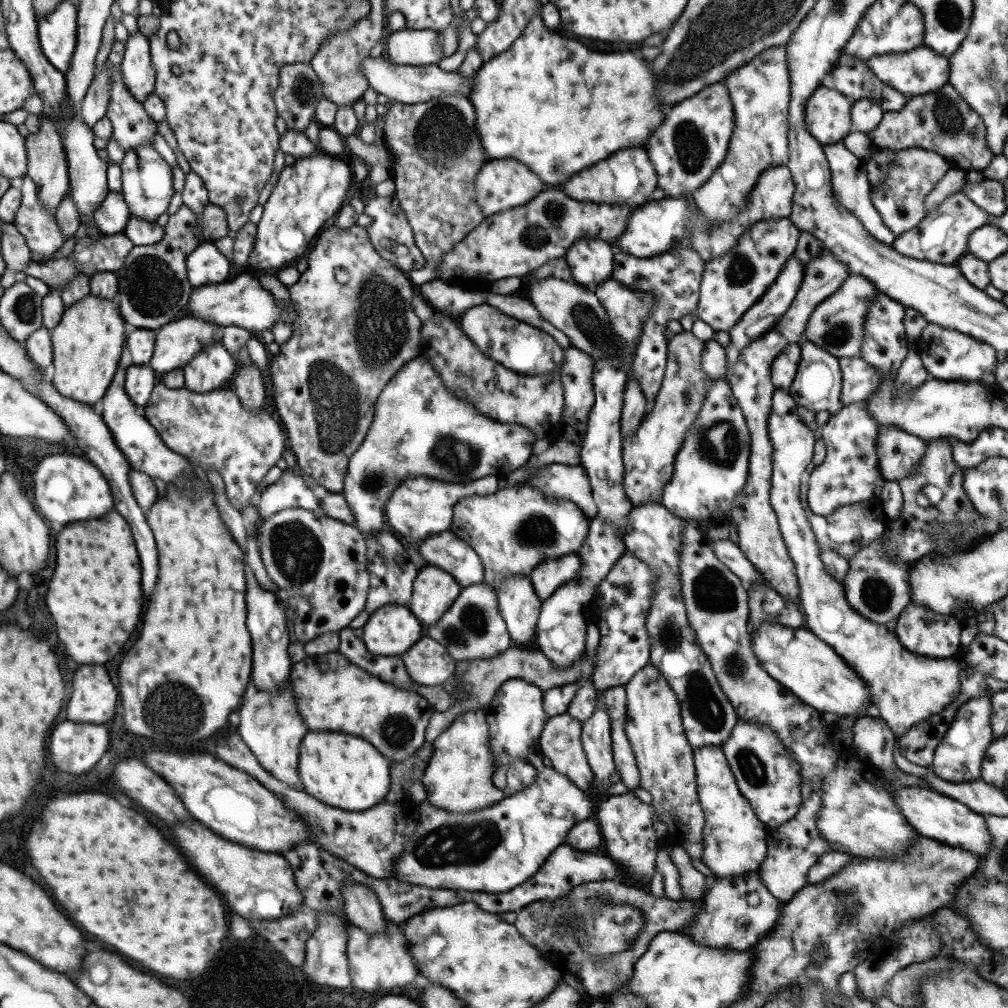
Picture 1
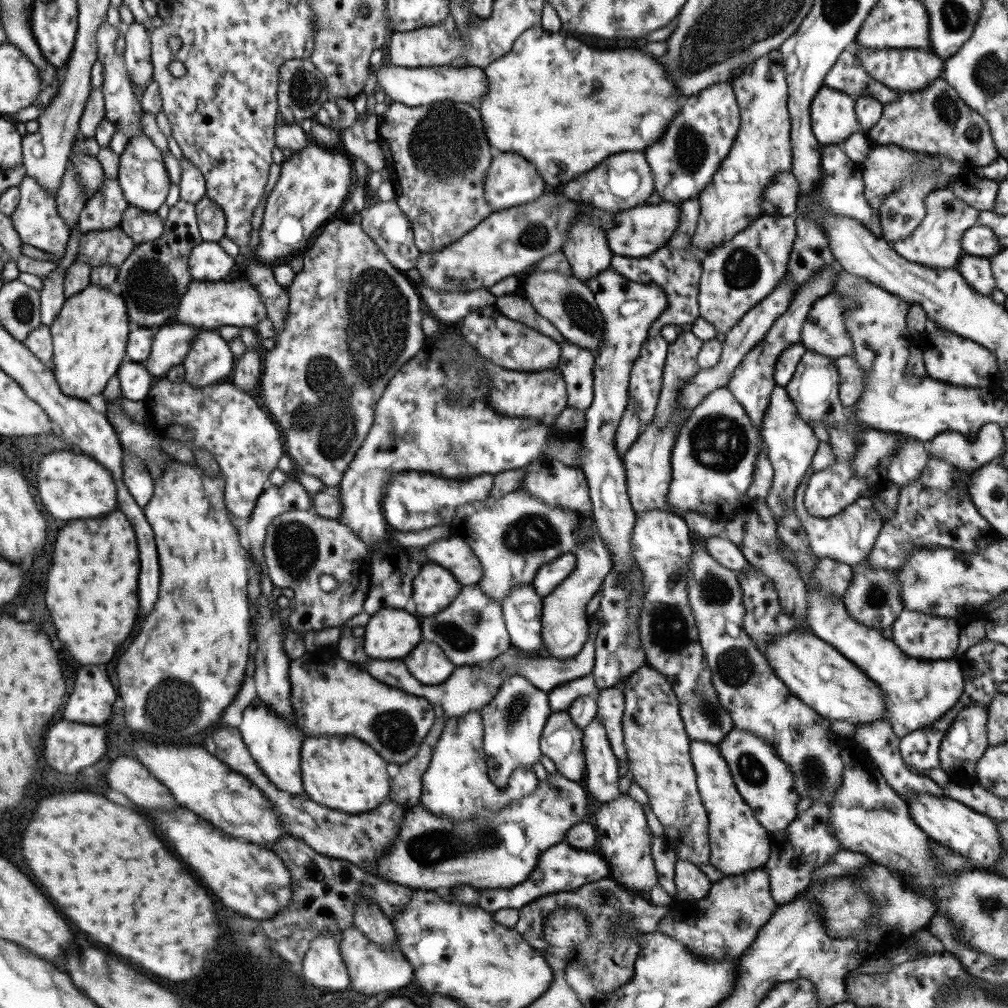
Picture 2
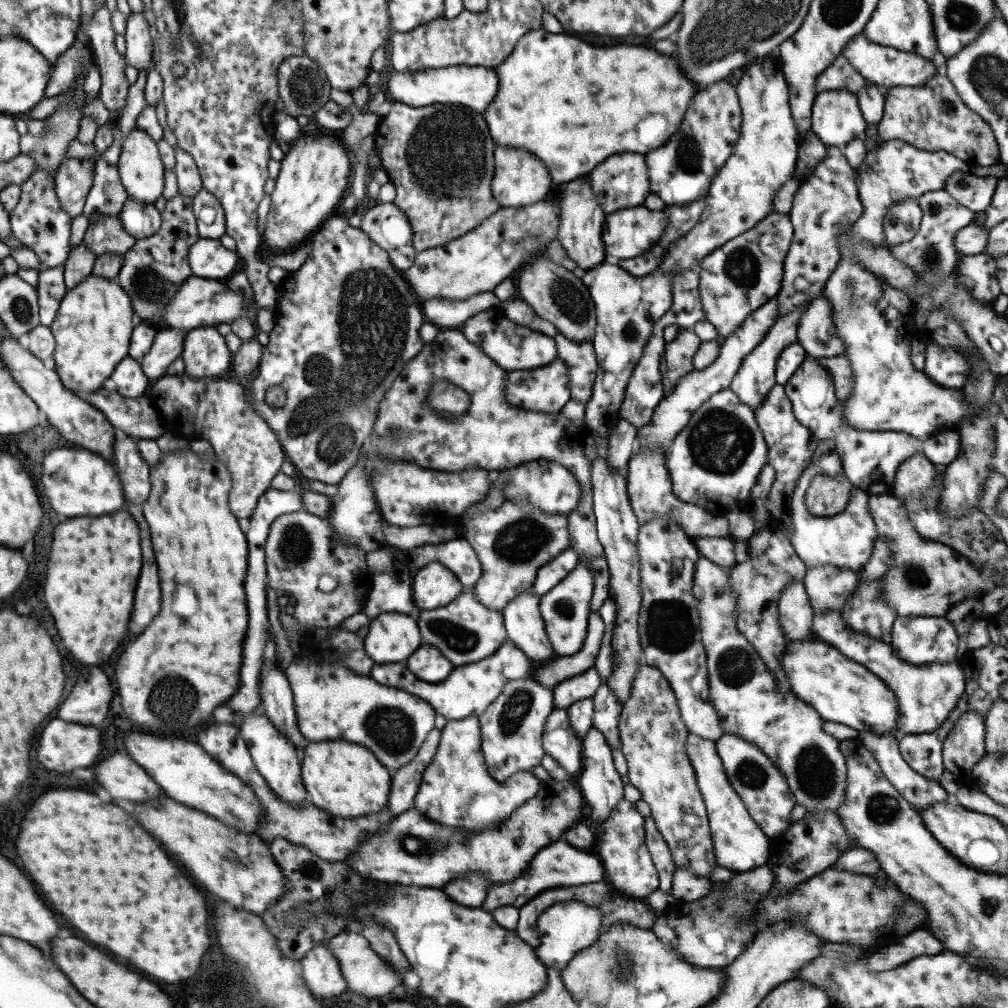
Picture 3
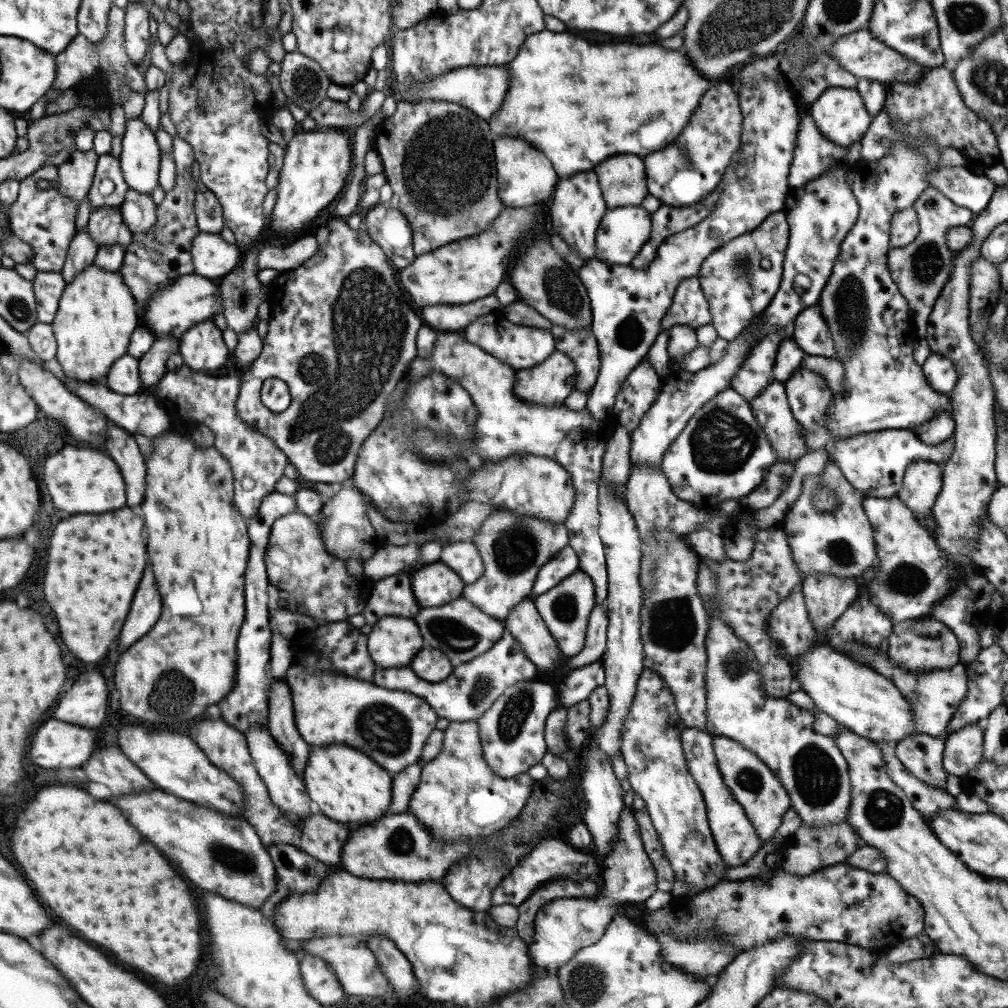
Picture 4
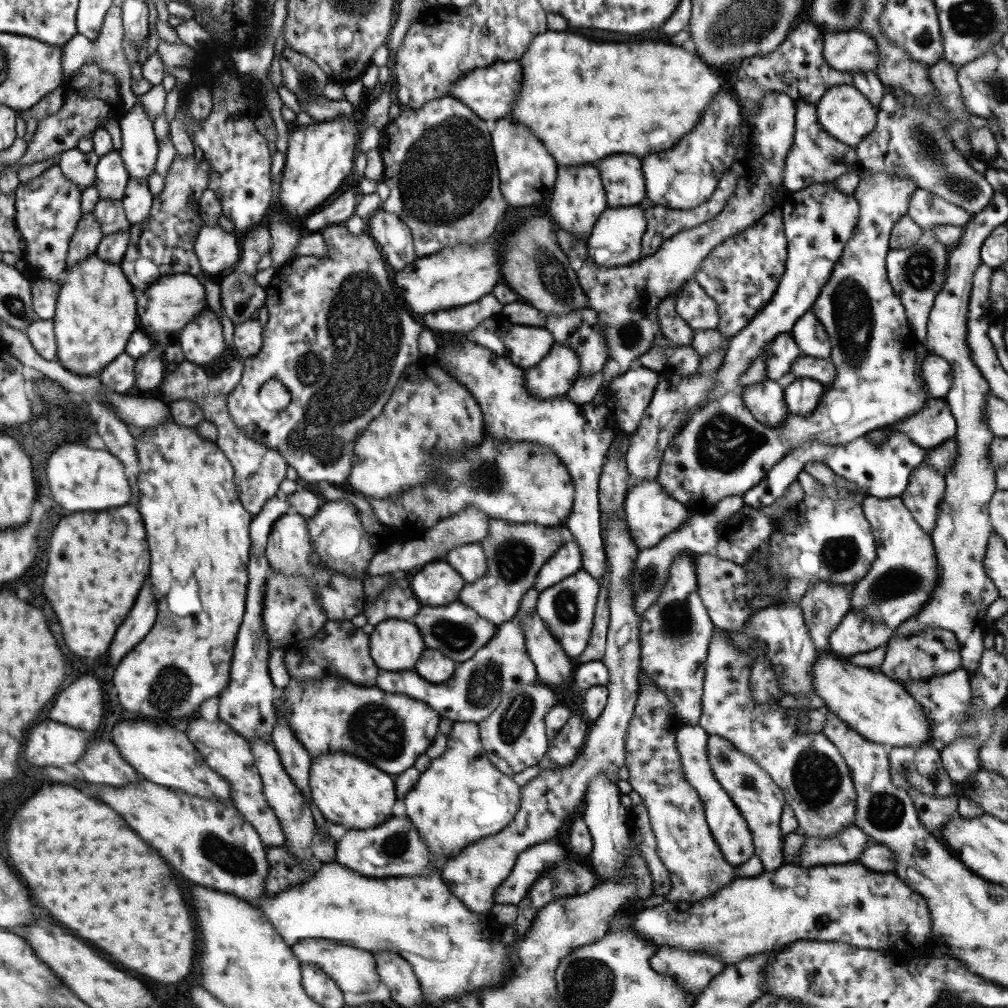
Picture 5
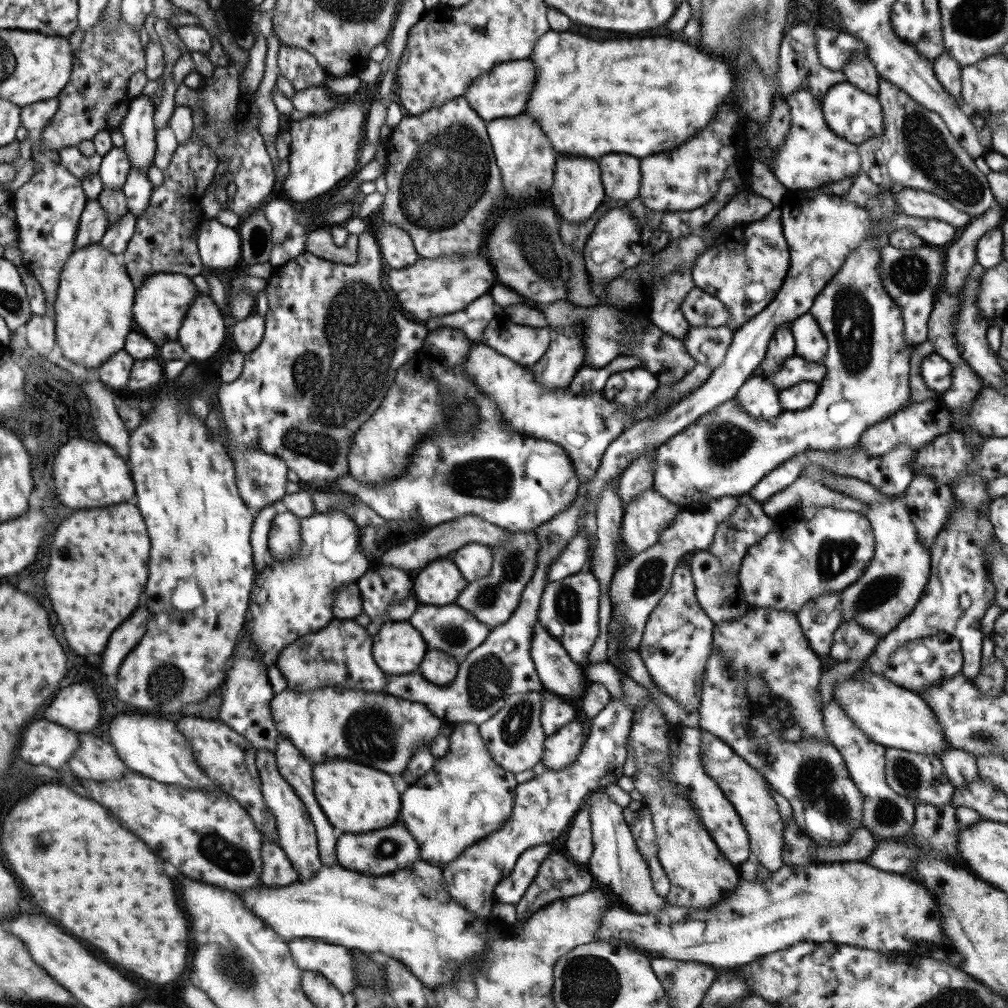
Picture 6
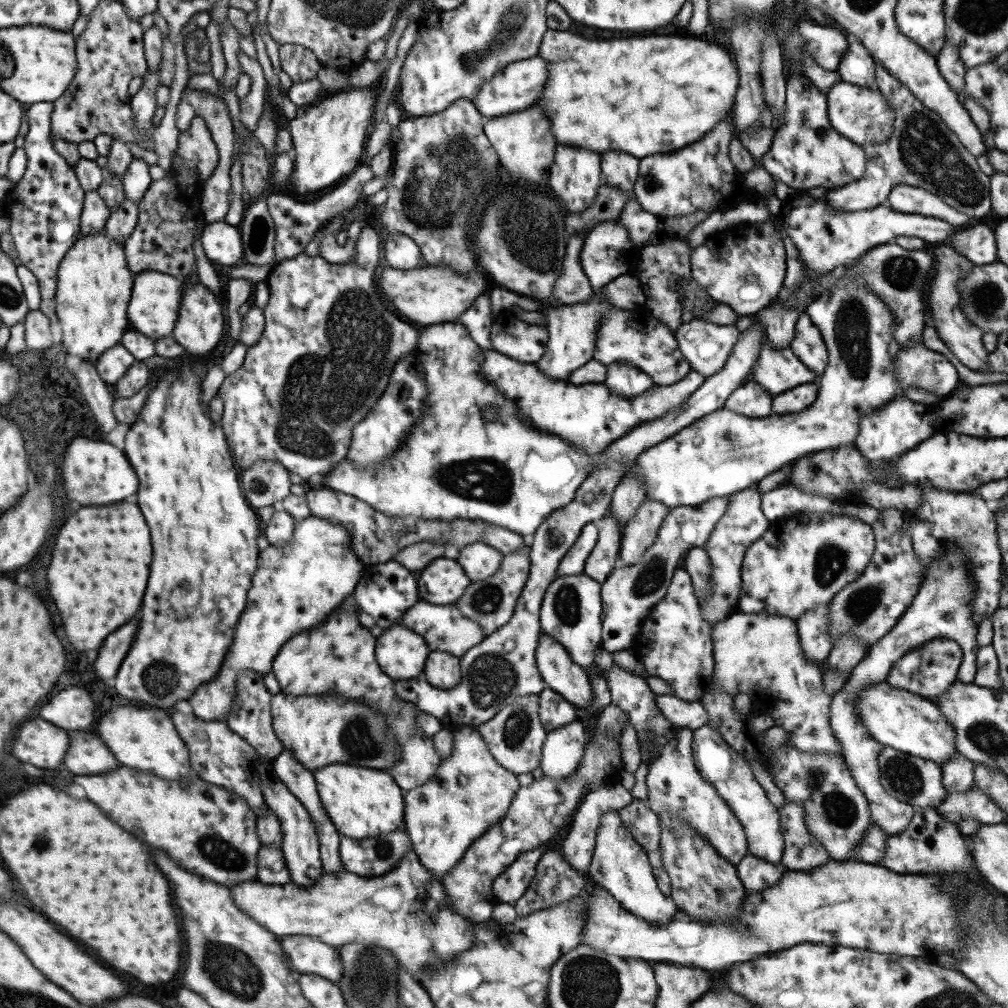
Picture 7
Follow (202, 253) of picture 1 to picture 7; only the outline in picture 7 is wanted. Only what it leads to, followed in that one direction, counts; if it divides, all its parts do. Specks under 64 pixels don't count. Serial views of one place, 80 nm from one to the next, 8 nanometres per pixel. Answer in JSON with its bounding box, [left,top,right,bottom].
[199,221,243,268]

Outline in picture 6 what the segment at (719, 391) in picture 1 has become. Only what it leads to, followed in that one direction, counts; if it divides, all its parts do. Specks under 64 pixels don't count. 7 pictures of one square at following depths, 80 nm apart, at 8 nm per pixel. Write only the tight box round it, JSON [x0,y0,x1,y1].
[652,185,914,508]

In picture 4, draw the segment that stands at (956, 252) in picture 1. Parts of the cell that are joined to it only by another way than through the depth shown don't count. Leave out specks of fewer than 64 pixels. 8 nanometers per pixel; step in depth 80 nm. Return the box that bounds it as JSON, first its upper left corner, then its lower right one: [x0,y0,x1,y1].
[886,187,975,338]

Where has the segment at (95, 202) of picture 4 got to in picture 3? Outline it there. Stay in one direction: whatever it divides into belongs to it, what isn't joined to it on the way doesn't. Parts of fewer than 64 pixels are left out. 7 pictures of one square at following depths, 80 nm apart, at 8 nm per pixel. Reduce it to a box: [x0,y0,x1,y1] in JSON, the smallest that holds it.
[81,157,127,224]

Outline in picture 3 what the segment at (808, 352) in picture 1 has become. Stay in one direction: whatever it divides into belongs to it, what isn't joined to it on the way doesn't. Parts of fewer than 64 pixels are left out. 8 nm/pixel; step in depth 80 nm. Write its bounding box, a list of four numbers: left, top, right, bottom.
[783,356,961,496]

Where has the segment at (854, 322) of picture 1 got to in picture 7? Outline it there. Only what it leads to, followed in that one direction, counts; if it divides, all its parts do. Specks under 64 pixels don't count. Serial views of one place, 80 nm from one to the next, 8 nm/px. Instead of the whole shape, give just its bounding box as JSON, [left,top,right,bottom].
[788,312,828,382]

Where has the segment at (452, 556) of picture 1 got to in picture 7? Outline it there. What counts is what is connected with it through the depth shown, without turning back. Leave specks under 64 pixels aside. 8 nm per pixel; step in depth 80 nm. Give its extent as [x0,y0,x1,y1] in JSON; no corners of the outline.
[457,541,502,581]

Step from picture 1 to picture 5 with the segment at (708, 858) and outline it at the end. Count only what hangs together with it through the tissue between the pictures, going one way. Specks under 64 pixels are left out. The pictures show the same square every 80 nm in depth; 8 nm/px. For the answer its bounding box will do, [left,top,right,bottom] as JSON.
[675,724,754,867]

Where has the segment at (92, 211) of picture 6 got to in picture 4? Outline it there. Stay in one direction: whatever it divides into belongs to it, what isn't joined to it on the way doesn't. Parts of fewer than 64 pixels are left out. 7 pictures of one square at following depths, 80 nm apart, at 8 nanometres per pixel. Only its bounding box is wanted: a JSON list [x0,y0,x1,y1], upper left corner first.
[59,227,97,283]

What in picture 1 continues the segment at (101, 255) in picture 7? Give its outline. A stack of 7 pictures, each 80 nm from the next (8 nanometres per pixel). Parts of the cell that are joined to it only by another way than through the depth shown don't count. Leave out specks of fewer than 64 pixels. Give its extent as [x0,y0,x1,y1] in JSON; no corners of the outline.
[50,292,129,406]

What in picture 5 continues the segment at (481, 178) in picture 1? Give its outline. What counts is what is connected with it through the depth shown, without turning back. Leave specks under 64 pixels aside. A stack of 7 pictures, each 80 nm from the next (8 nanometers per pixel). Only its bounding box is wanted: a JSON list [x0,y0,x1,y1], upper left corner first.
[490,119,556,206]

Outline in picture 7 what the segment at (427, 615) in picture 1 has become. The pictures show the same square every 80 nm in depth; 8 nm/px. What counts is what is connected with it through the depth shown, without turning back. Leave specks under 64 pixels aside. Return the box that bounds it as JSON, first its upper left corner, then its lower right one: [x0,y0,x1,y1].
[417,558,471,604]

